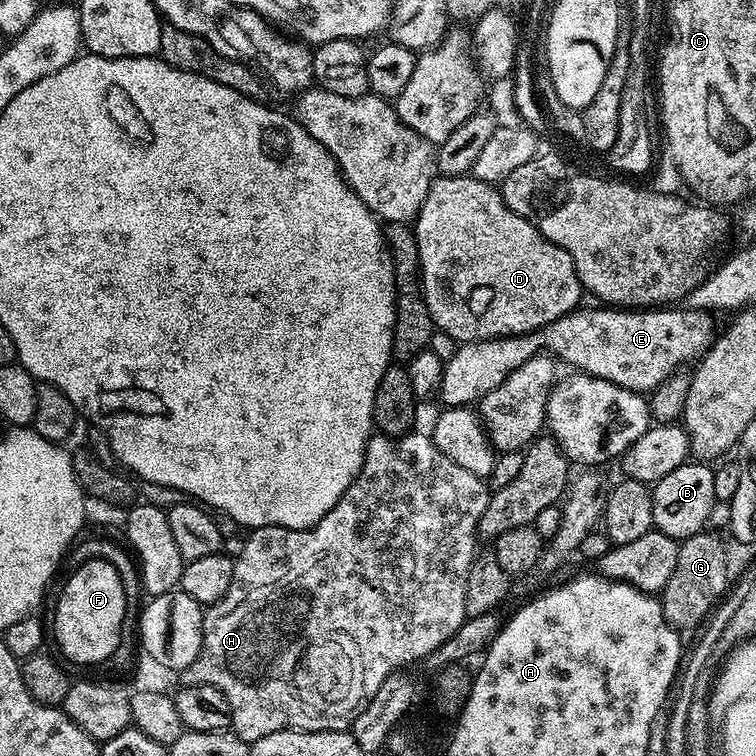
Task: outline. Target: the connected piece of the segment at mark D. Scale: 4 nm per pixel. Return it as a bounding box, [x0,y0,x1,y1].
[414,174,582,342]

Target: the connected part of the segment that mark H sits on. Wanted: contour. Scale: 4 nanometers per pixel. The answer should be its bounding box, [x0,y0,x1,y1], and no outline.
[183,430,490,742]

